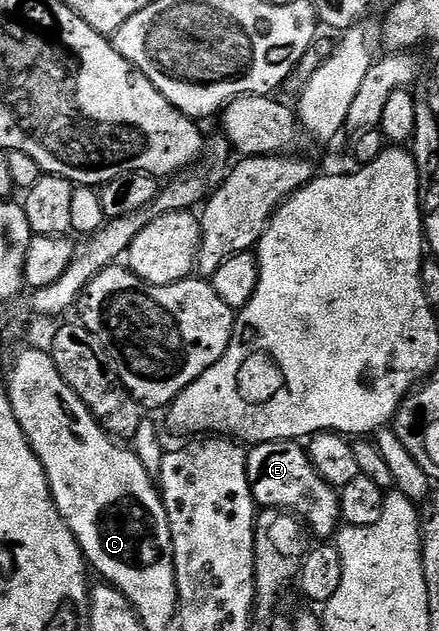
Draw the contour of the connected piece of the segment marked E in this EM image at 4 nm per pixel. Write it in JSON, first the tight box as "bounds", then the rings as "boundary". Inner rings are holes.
{"bounds":[245,439,341,537],"boundary":[[[280,439],[256,444],[245,460],[253,502],[258,508],[277,508],[289,512],[304,523],[310,532],[329,537],[341,523],[338,488],[331,486],[313,467],[306,448],[300,442]]]}

